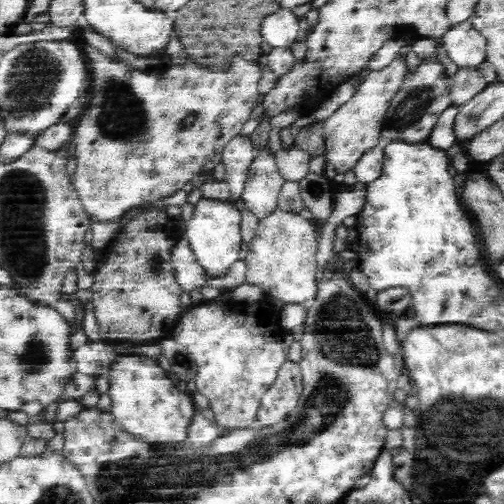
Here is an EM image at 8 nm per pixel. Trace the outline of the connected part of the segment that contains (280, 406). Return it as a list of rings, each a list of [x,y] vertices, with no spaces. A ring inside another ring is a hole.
[[[286,361],[277,374],[274,384],[262,397],[257,412],[259,427],[269,427],[282,422],[298,406],[302,392],[302,375],[299,365]]]

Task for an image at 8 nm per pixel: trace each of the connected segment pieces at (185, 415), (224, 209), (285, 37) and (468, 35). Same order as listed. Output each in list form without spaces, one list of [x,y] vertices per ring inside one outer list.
[[[126,355],[116,357],[108,372],[109,396],[112,400],[111,413],[115,421],[136,440],[148,444],[188,443],[188,430],[197,413],[190,394],[182,396],[166,376],[167,367],[158,366],[151,356]]]
[[[202,197],[195,205],[193,215],[187,222],[185,236],[193,255],[205,270],[207,278],[220,278],[233,262],[240,258],[240,211],[233,202],[208,200]]]
[[[279,8],[276,12],[262,18],[259,33],[267,49],[290,49],[296,44],[299,18],[291,9]]]
[[[468,20],[451,26],[441,39],[446,56],[458,69],[478,70],[487,58],[487,41]]]

